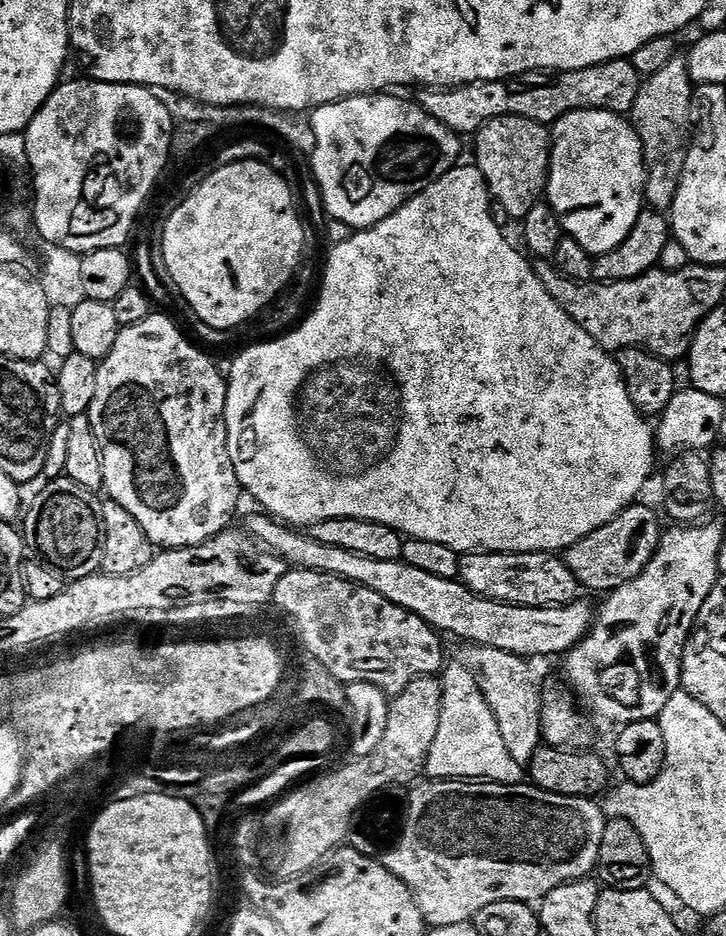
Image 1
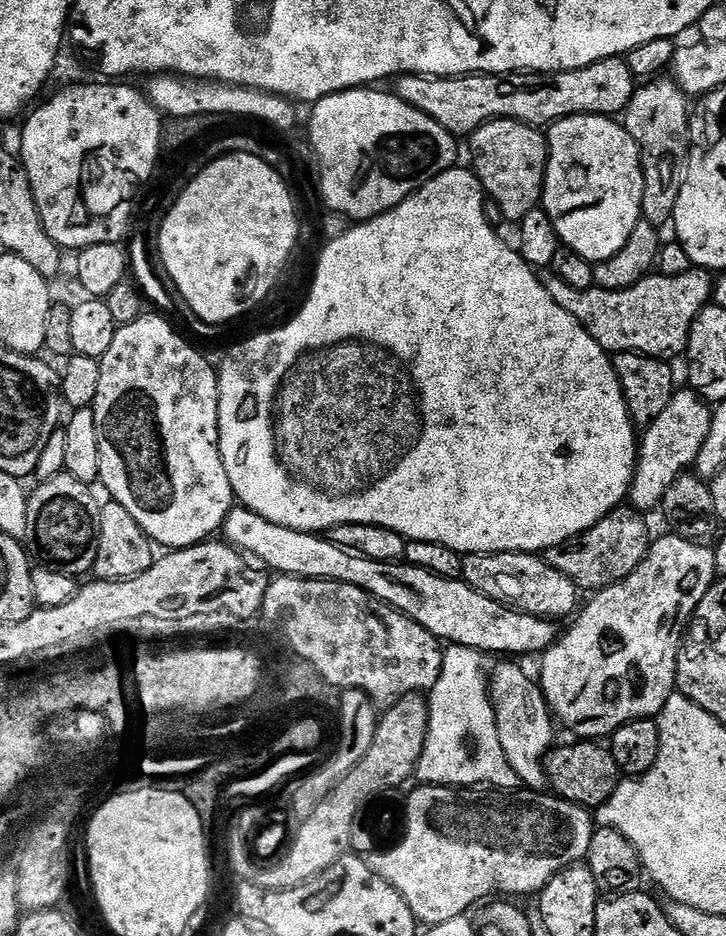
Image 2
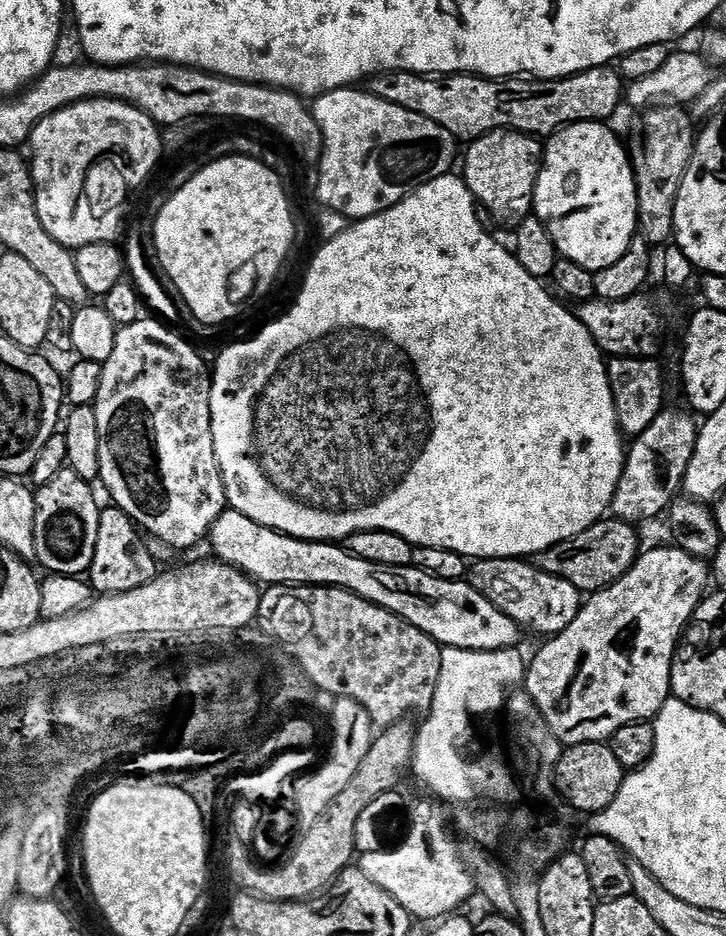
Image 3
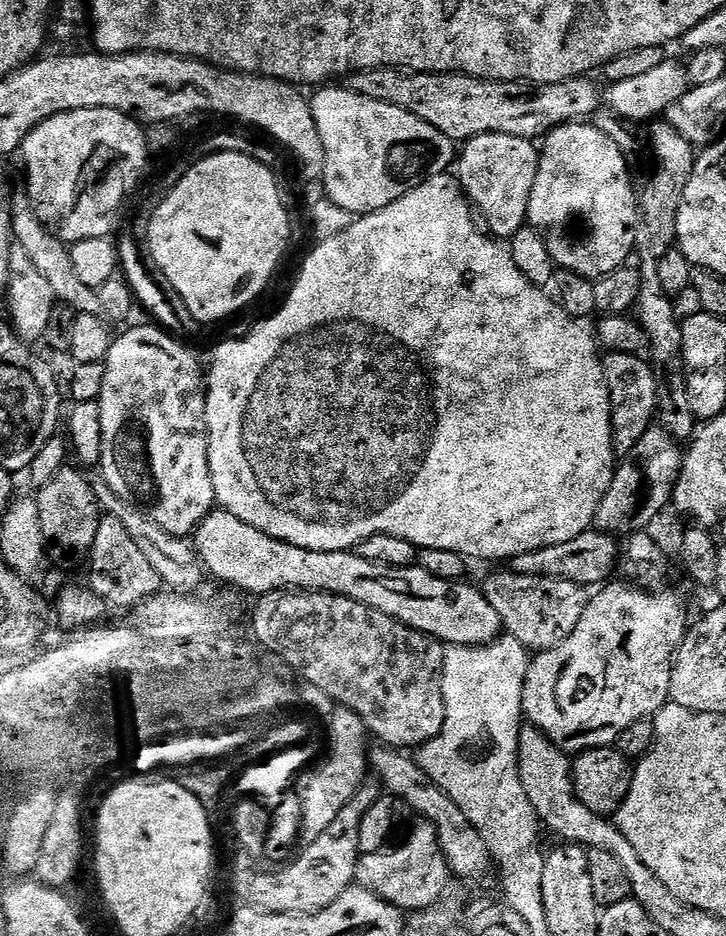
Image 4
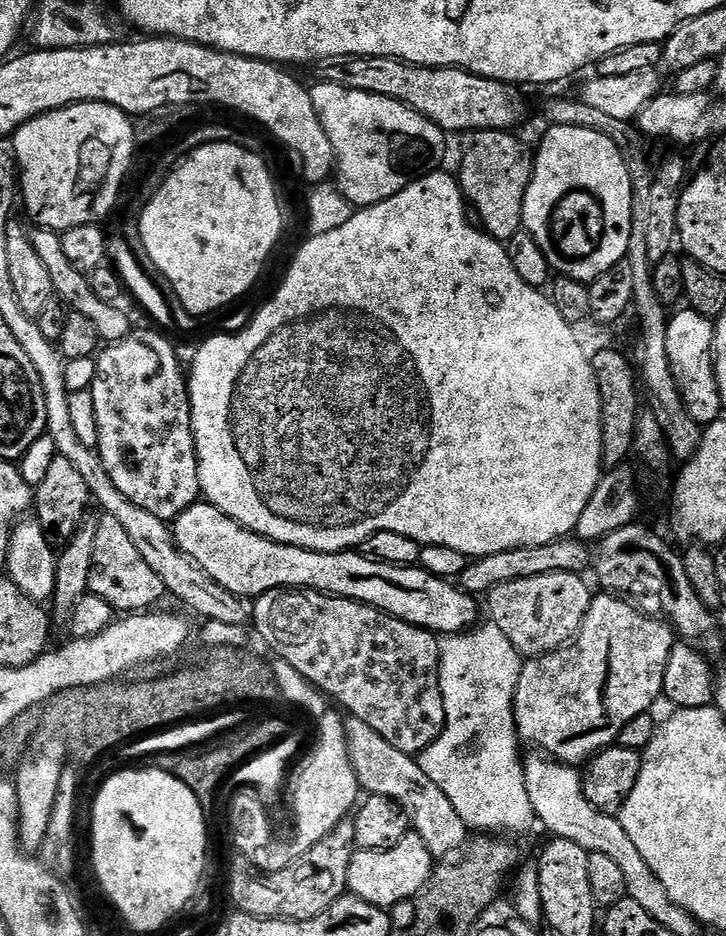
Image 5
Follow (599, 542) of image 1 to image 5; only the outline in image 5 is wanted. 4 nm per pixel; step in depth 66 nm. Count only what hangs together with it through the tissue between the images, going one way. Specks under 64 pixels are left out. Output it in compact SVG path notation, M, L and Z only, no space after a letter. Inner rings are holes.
M576 538L555 540L542 546L522 546L495 552L489 556L481 556L473 559L468 568L458 578L459 587L480 598L489 592L493 592L498 586L506 582L514 582L518 578L538 578L538 574L550 574L551 572L575 572L583 573L584 567L589 567L590 552L585 545Z

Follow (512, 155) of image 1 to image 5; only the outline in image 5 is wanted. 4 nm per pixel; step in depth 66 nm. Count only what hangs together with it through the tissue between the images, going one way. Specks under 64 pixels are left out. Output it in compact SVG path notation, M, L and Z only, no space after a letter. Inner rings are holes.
M478 132L471 137L472 145L464 152L458 179L460 191L470 205L471 211L480 215L483 231L494 240L507 242L522 231L524 222L524 199L532 181L534 163L530 152L518 137L506 132ZM476 211L476 212L475 212ZM484 223L484 224L483 224Z

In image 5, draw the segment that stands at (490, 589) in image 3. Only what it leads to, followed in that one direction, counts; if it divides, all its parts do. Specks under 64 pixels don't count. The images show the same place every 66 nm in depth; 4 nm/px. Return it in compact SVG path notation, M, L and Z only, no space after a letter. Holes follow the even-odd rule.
M551 572L550 574L538 574L538 578L518 578L514 582L506 582L502 586L498 586L493 592L487 593L486 601L488 600L488 608L486 604L486 612L490 615L491 623L498 626L498 630L502 630L502 634L506 634L506 638L510 638L510 642L514 642L514 650L520 652L521 657L531 658L534 656L545 656L548 652L556 652L559 648L563 648L575 641L576 633L580 631L582 622L588 613L588 607L592 605L592 598L594 595L593 589L588 589L588 584L584 581L583 575L575 572Z

